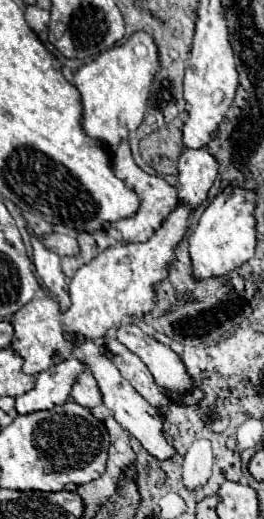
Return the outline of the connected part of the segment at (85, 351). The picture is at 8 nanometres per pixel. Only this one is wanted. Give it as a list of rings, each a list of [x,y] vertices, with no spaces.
[[[65,332],[65,338],[67,338],[67,340],[73,340],[75,346],[73,346],[73,352],[71,352],[71,354],[73,354],[77,360],[81,360],[81,362],[91,370],[91,374],[93,374],[93,378],[97,380],[97,386],[99,386],[99,390],[101,390],[103,404],[113,412],[113,418],[115,418],[127,432],[131,432],[131,434],[143,444],[143,448],[145,448],[151,456],[155,456],[155,458],[159,458],[159,460],[171,458],[171,456],[175,454],[175,450],[169,446],[169,442],[167,442],[165,436],[163,436],[163,424],[161,424],[161,416],[159,416],[157,408],[151,406],[125,378],[121,378],[119,370],[117,370],[117,368],[113,366],[113,362],[103,354],[101,346],[97,346],[93,340],[89,340],[89,338],[81,336],[81,334],[75,334],[75,332]]]

